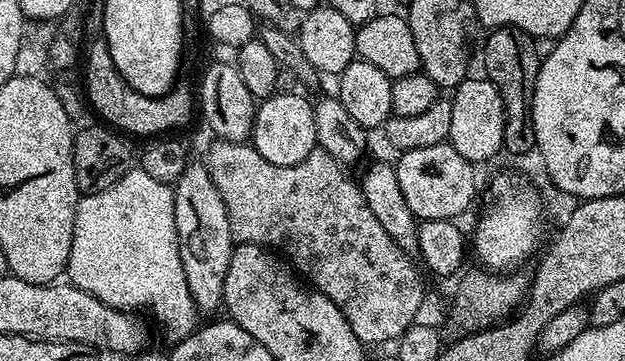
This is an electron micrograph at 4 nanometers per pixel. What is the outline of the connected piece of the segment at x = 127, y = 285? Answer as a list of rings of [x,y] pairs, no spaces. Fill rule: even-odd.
[[[139,166],[133,167],[122,178],[118,178],[118,182],[114,182],[114,186],[110,186],[110,190],[102,190],[98,194],[90,194],[89,196],[81,195],[77,199],[76,213],[74,214],[74,238],[70,246],[70,258],[68,259],[66,276],[75,288],[86,290],[86,294],[94,294],[94,298],[106,302],[106,306],[120,308],[123,312],[131,313],[135,313],[136,308],[145,308],[164,327],[164,332],[168,336],[183,338],[189,336],[191,332],[195,332],[198,327],[198,321],[196,321],[198,309],[194,298],[190,294],[190,286],[186,286],[186,270],[182,270],[182,258],[178,254],[178,230],[174,226],[173,185],[163,184],[155,178],[150,178],[149,174],[144,173]]]

